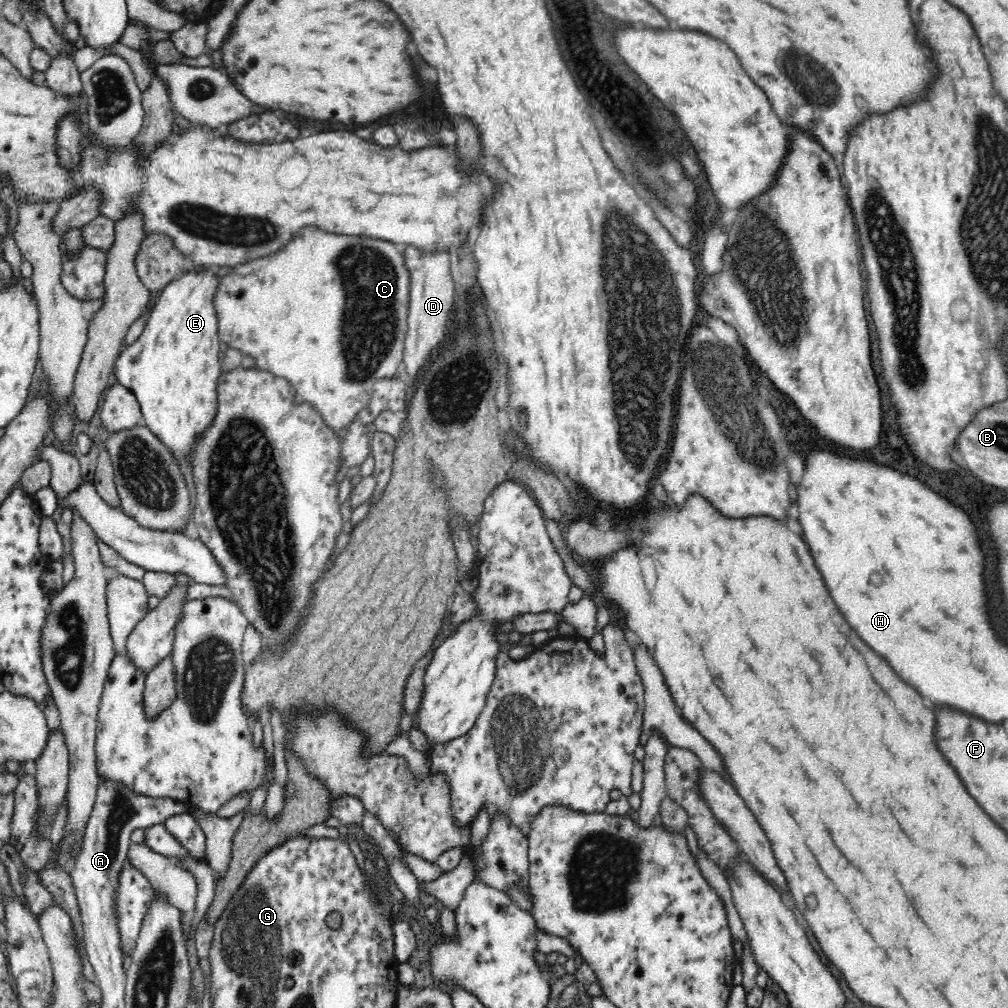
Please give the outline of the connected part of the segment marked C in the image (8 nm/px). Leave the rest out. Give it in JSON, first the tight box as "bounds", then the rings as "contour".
{"bounds":[212,224,410,433],"contour":[[[313,224],[298,230],[296,234],[298,236],[292,236],[276,252],[270,252],[270,255],[243,262],[243,264],[238,263],[236,267],[229,267],[228,274],[218,277],[217,292],[212,298],[212,305],[218,318],[218,339],[220,342],[225,342],[228,348],[239,350],[242,356],[252,357],[255,361],[254,368],[288,380],[295,393],[295,402],[312,405],[320,413],[326,427],[330,427],[337,433],[340,430],[346,430],[356,419],[358,412],[368,404],[375,382],[382,378],[396,376],[396,370],[402,364],[408,319],[410,274],[404,256],[401,254],[401,247],[393,242],[368,236],[330,234],[330,232],[322,232],[322,228]]]}

